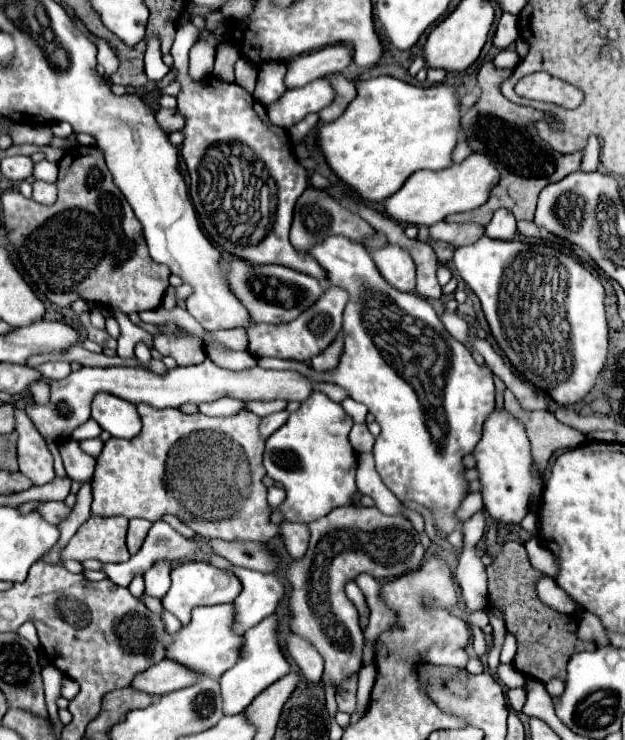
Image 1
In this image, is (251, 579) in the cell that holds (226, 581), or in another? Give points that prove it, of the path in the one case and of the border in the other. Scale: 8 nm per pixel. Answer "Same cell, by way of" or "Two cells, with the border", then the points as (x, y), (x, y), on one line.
Two cells, with the border (205, 559), (207, 563), (220, 568), (220, 570), (232, 572), (241, 581), (241, 593), (232, 603)

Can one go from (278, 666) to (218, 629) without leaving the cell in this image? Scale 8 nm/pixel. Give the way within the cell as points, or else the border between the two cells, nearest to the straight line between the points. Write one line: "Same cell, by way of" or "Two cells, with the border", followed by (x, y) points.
Two cells, with the border (220, 679), (220, 677), (227, 670), (229, 670), (229, 668), (232, 668), (237, 663), (238, 653), (240, 653), (241, 651), (243, 635)

